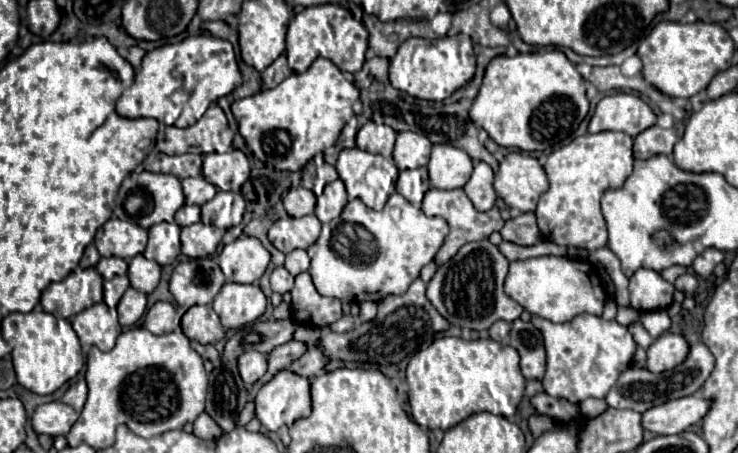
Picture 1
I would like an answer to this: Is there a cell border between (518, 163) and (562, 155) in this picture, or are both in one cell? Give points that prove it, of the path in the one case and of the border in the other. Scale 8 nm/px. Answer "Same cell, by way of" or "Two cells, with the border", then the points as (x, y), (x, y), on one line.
Two cells, with the border (535, 211), (540, 196), (544, 194), (544, 192), (547, 192), (549, 188), (549, 180), (546, 171), (544, 170), (544, 167), (542, 165), (542, 162)

